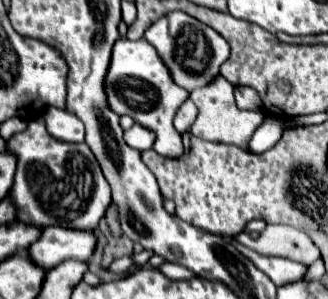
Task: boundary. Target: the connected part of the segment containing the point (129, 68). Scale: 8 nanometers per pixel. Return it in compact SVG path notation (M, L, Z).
M125 38L117 40L113 48L111 68L105 80L105 92L113 112L117 112L119 116L127 114L135 122L157 134L153 150L169 158L177 158L183 154L182 137L173 128L173 116L179 110L179 106L189 98L189 92L173 82L163 60L157 56L157 50L147 40L139 42L131 42Z

